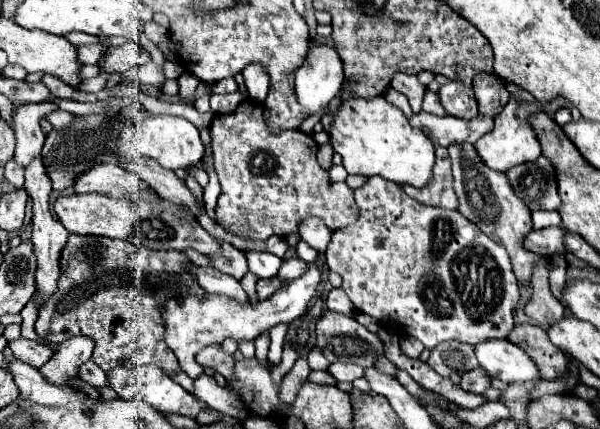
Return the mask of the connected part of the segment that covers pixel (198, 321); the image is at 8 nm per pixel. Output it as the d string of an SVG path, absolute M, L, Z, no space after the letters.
M307 263L307 269L301 277L289 281L285 287L277 289L267 301L261 301L257 305L253 305L253 303L239 305L235 301L227 301L227 299L215 297L215 295L205 295L203 299L195 297L195 295L183 295L183 297L171 299L165 305L165 313L163 313L165 341L177 355L181 369L191 379L197 379L203 373L203 367L195 361L195 355L203 347L207 347L211 343L223 343L223 339L227 339L227 337L233 337L237 341L255 339L259 333L269 331L277 323L293 323L295 319L299 319L307 313L309 301L313 299L319 281L321 281L319 265Z

